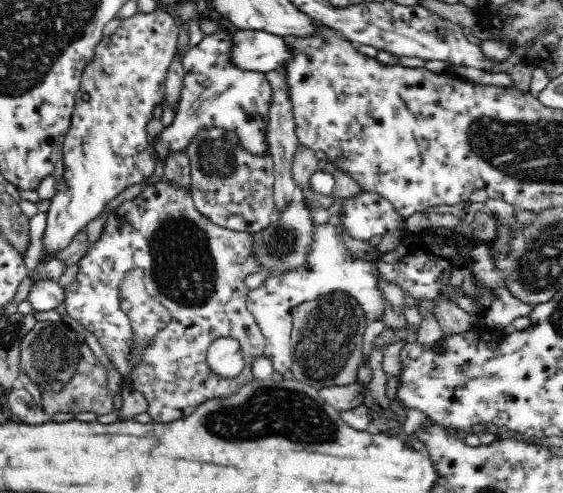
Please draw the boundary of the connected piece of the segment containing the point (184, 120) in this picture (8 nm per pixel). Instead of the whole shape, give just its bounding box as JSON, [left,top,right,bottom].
[149,31,273,164]

